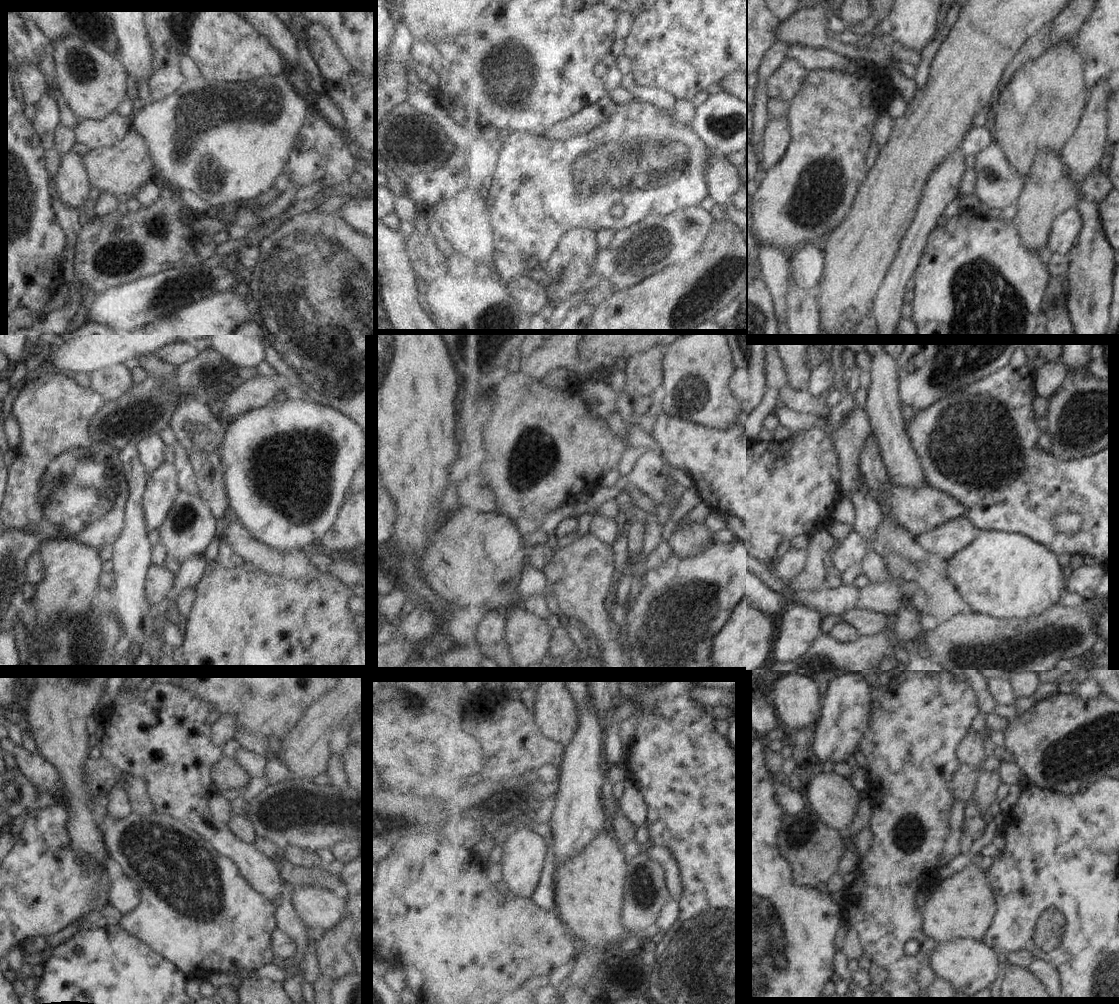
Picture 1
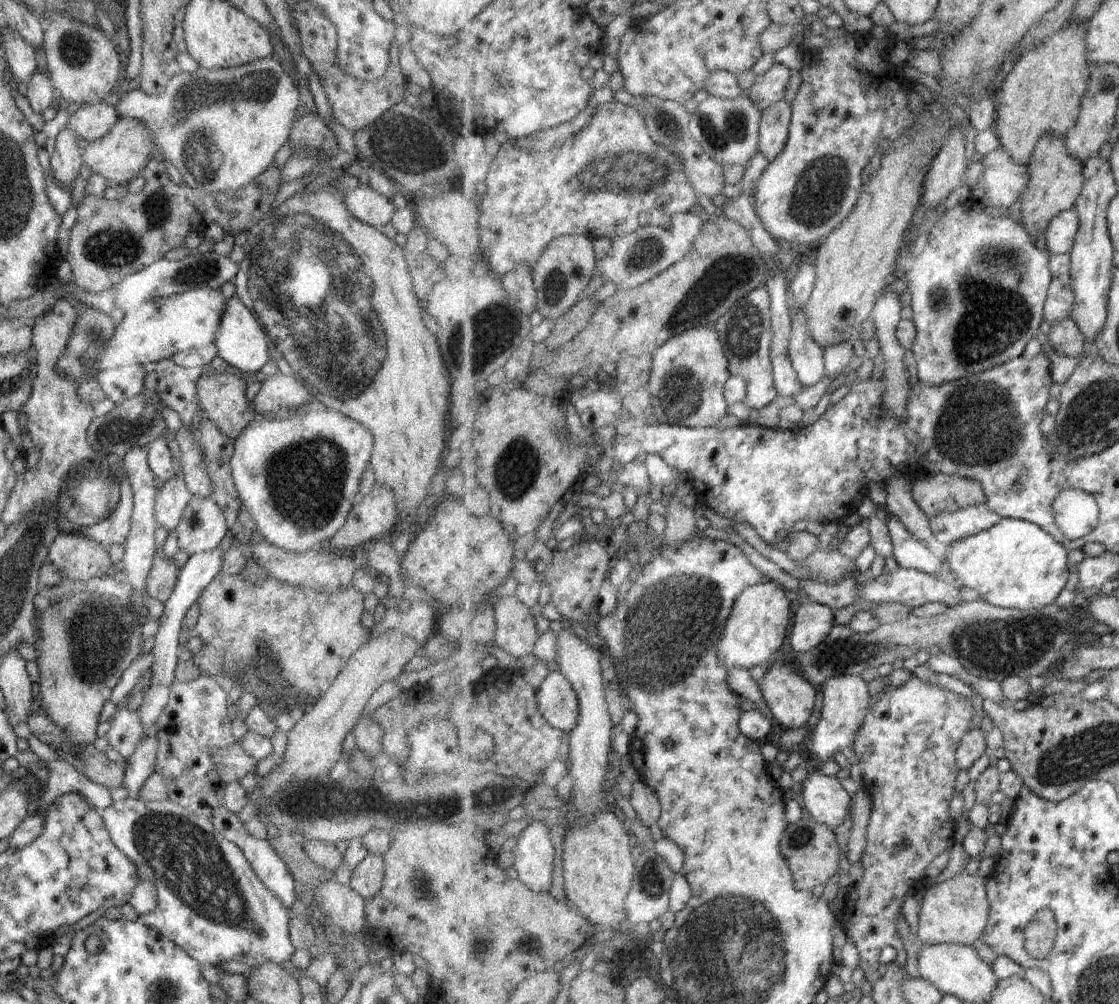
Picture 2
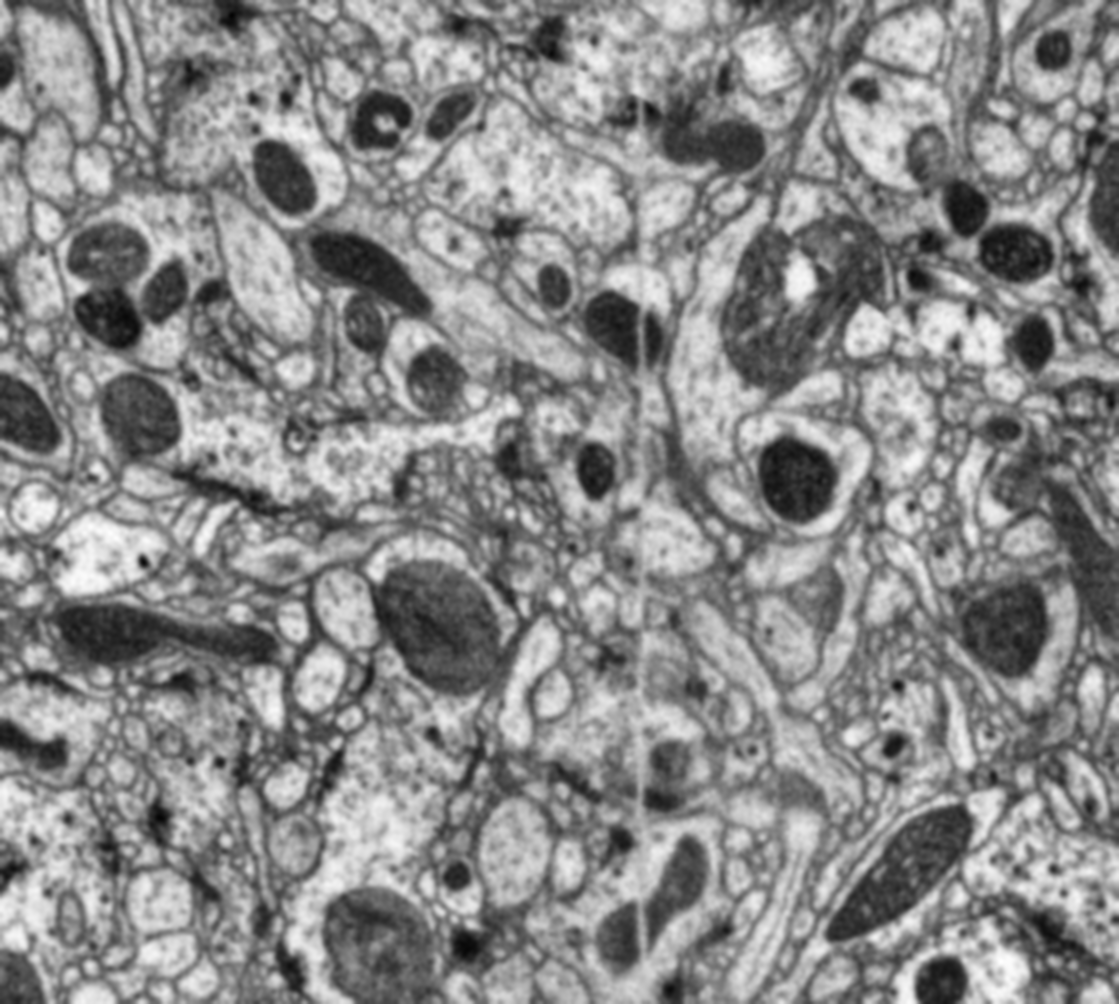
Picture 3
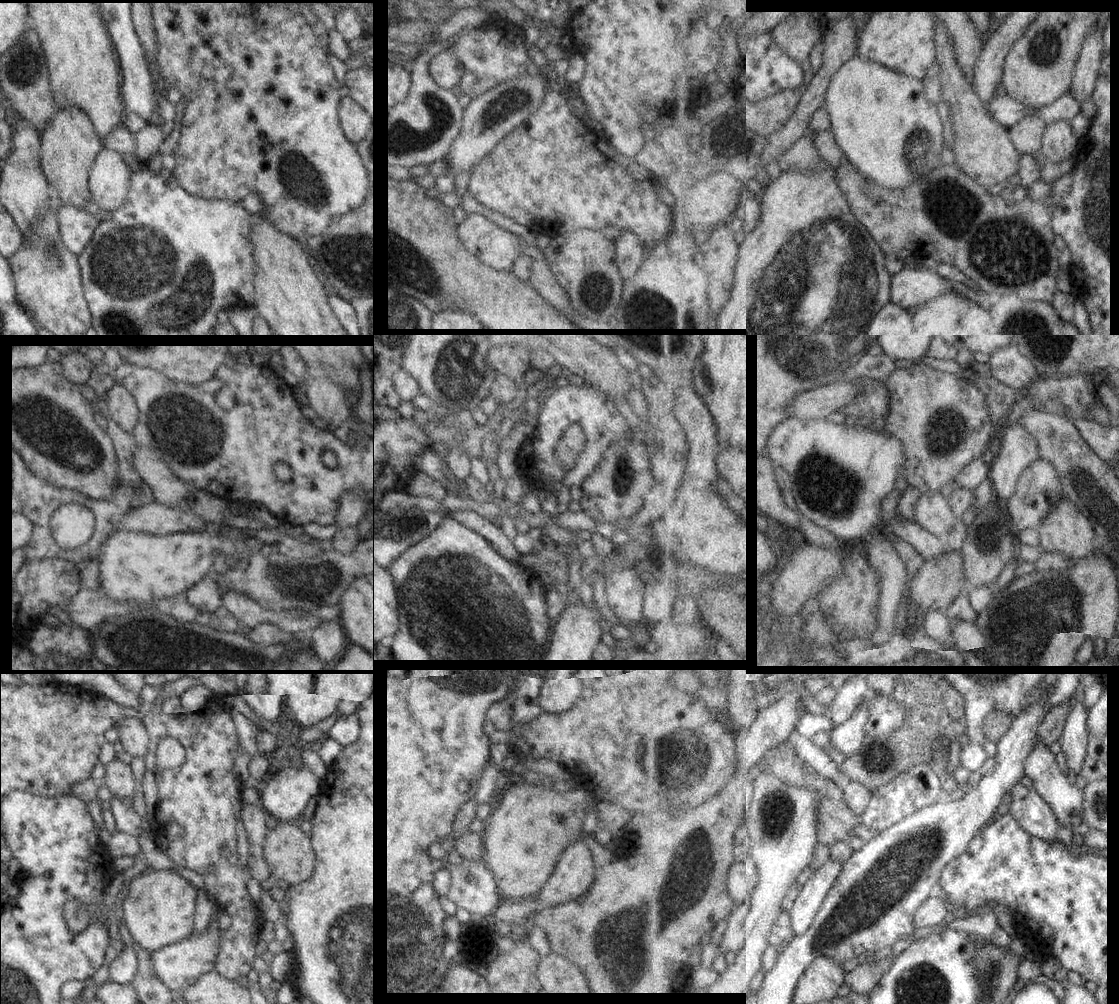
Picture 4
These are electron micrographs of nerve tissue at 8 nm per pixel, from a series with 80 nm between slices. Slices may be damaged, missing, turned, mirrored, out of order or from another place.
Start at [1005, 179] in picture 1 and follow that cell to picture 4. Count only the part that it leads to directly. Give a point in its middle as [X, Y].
[108, 176]

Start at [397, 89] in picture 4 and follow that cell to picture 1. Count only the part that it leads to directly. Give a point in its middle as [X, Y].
[784, 83]

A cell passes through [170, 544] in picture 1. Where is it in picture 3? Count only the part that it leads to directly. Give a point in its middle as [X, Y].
[902, 514]

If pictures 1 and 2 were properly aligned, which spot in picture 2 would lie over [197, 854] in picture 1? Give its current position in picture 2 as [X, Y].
[209, 846]

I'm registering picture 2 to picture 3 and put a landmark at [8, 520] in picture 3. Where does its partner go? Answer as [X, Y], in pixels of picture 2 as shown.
[1099, 527]

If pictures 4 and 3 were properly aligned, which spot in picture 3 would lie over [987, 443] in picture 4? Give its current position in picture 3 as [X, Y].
[951, 441]

